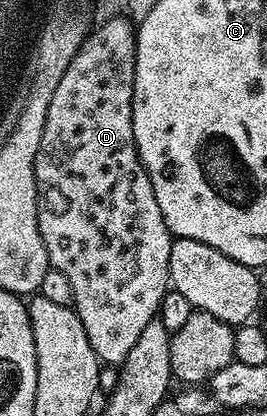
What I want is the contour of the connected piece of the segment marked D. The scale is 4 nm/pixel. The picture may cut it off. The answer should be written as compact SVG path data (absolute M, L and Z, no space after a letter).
M124 16L105 18L99 24L101 26L98 27L97 30L93 29L88 37L81 42L78 52L74 56L74 60L70 60L70 64L66 68L62 80L58 80L58 88L51 90L52 99L48 101L46 128L42 132L42 144L38 148L38 156L36 157L36 191L40 193L40 199L38 200L38 232L42 232L42 244L46 244L49 267L58 272L63 272L66 276L66 280L70 280L70 288L74 288L74 300L72 301L72 306L75 309L76 315L82 320L82 328L86 328L86 336L90 336L90 348L94 348L94 352L100 357L101 363L116 368L119 367L120 363L126 360L126 352L130 352L130 348L134 348L135 342L138 341L139 334L142 333L142 328L146 328L146 324L150 324L157 315L159 315L163 296L170 289L168 269L170 268L170 248L172 247L173 236L166 228L166 220L162 220L162 208L158 208L158 200L154 200L154 188L150 184L150 176L146 172L146 168L138 156L138 148L136 147L136 141L134 140L134 128L132 127L132 93L134 92L134 68L136 67L136 26Z

